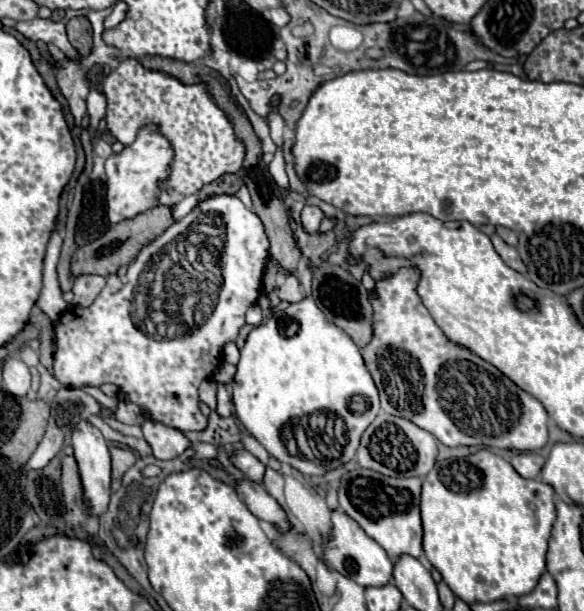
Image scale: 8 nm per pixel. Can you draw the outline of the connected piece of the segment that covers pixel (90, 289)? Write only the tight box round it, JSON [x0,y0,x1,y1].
[74,276,106,308]

